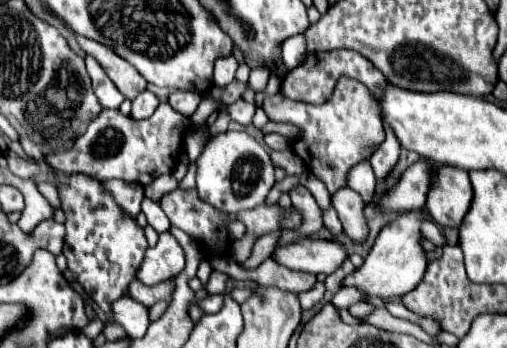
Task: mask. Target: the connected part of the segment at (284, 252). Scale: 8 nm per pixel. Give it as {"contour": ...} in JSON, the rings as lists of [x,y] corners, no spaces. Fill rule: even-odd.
{"contour":[[[304,238],[278,248],[272,258],[292,270],[302,270],[310,274],[332,274],[346,260],[346,246],[336,240]]]}

